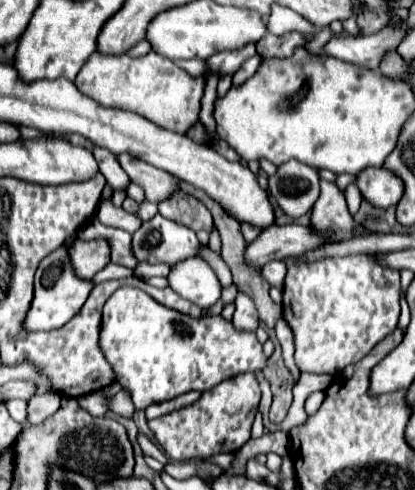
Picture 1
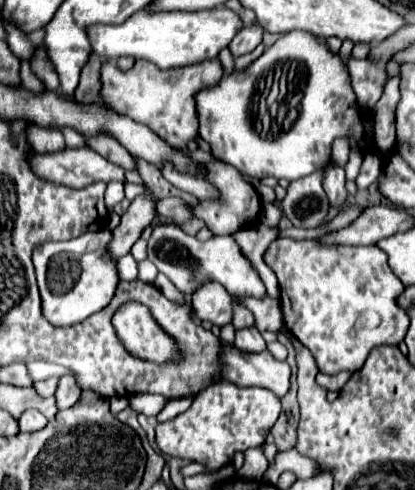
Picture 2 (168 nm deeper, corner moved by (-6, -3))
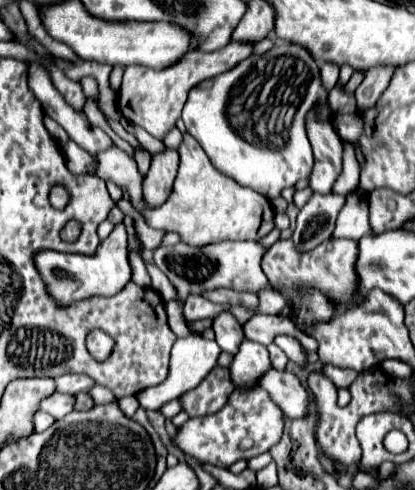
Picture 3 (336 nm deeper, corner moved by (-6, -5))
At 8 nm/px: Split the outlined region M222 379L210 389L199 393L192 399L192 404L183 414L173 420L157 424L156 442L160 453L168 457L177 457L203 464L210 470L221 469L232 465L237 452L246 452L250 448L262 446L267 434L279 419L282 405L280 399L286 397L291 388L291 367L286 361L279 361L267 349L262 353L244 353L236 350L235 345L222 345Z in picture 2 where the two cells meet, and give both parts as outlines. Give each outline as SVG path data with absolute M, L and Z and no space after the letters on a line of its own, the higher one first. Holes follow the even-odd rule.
M222 345L222 380L233 382L240 387L258 387L271 390L276 397L283 399L291 388L291 367L286 361L279 361L267 349L262 353L252 354L244 353L242 350L236 350L235 345Z
M220 379L192 399L190 408L183 414L157 424L157 447L165 456L201 463L210 470L221 469L232 465L237 452L264 445L281 410L280 399L271 390L255 386L240 387Z

